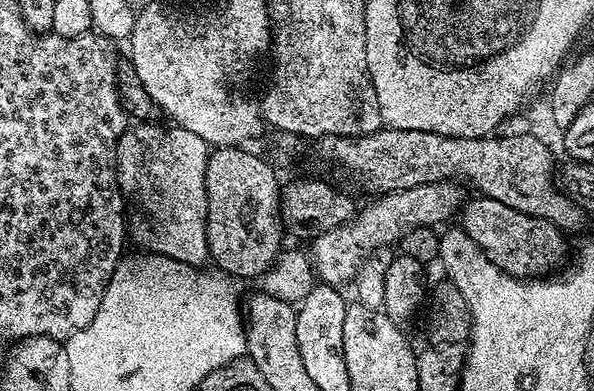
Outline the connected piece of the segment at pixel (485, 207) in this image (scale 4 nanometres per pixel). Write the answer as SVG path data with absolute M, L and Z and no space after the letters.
M476 196L461 211L461 228L472 239L493 265L505 273L524 278L536 273L537 268L553 260L563 247L562 230L543 220L531 217L517 208L490 197Z

